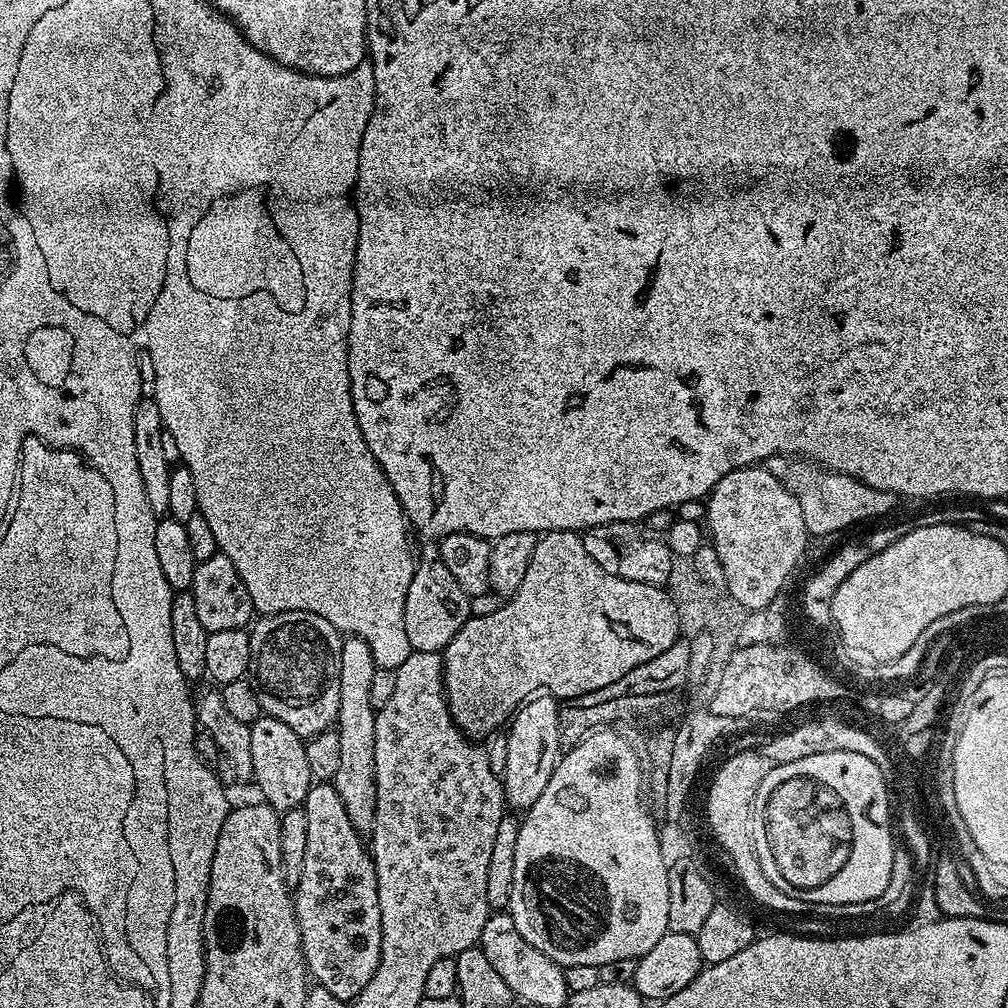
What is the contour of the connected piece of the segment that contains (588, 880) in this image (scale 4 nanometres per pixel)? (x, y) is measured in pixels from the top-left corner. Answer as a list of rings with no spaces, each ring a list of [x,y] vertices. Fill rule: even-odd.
[[[597,730],[591,736],[571,745],[561,755],[556,764],[554,774],[550,774],[550,783],[538,802],[530,806],[523,813],[518,830],[518,847],[514,850],[514,882],[512,893],[508,899],[507,911],[514,918],[514,926],[530,946],[542,950],[554,962],[562,966],[594,966],[599,968],[606,962],[618,962],[619,960],[637,961],[652,949],[658,938],[667,934],[668,915],[670,914],[670,886],[668,885],[668,866],[662,860],[662,852],[659,850],[660,833],[658,820],[648,813],[644,805],[644,796],[640,793],[640,783],[645,783],[646,768],[640,765],[640,756],[636,748],[624,736],[619,736],[616,730]]]

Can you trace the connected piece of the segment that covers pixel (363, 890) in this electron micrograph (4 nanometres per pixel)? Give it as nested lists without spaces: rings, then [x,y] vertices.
[[[313,783],[302,807],[306,814],[306,858],[302,858],[300,875],[294,880],[294,903],[304,967],[334,999],[352,1002],[374,978],[382,954],[376,867],[369,845],[360,841],[361,833],[354,830],[335,786]]]

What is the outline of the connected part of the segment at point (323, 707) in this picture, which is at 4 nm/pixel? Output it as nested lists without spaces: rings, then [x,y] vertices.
[[[279,612],[260,616],[251,625],[250,666],[247,679],[254,694],[258,694],[260,711],[263,715],[286,722],[294,734],[311,738],[331,729],[338,718],[338,686],[340,685],[340,645],[342,634],[326,618],[313,612]]]

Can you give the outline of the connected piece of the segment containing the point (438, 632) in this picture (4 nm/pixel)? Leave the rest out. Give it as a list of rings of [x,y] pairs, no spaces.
[[[426,530],[414,533],[420,548],[416,550],[416,568],[411,576],[410,587],[407,590],[406,604],[403,607],[403,622],[405,623],[406,638],[415,652],[441,653],[454,634],[472,615],[471,597],[465,594],[462,586],[454,579],[454,574],[440,560],[439,536],[427,536]]]

